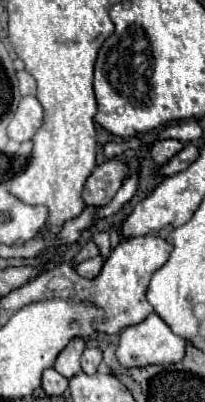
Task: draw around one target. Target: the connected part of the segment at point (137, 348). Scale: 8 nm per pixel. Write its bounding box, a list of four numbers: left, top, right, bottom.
[117,313,187,367]

